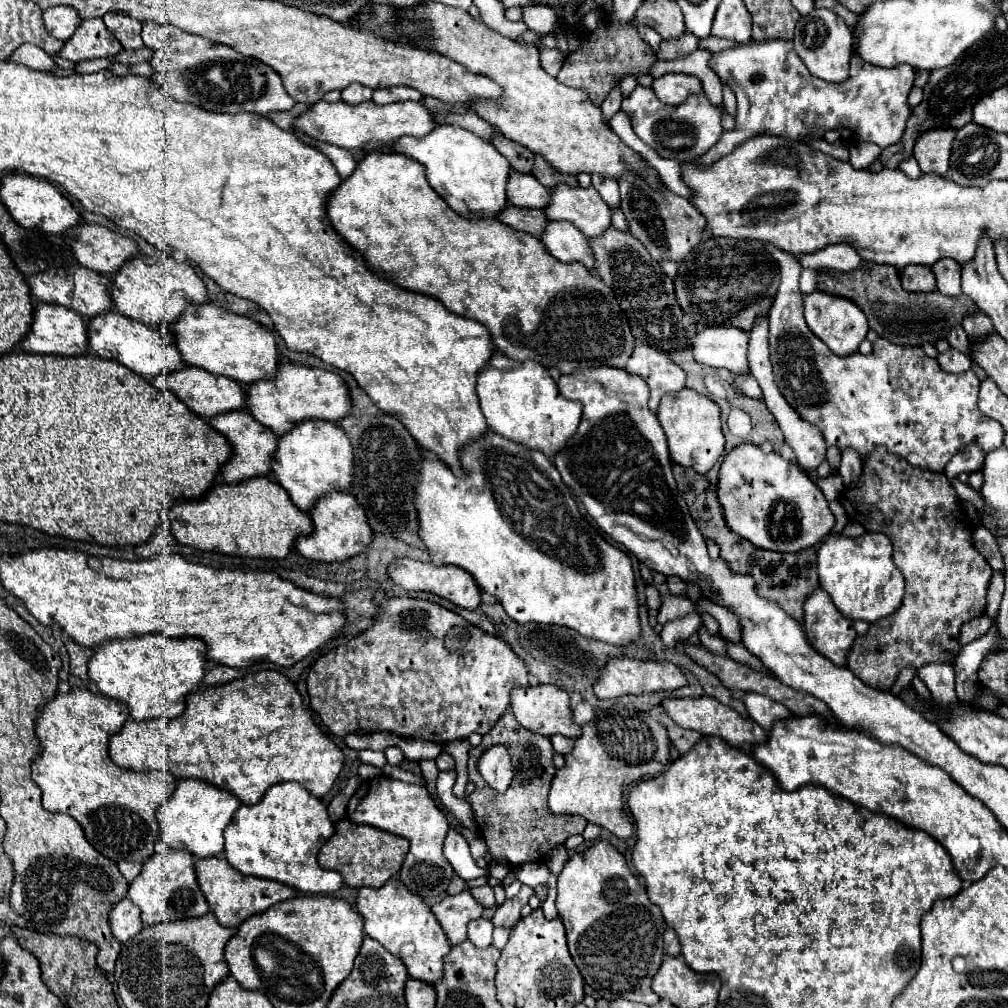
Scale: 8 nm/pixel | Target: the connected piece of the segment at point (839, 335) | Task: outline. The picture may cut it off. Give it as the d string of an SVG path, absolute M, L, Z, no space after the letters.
M820 291L804 295L804 319L810 327L810 331L818 339L822 339L834 355L840 355L840 357L848 357L848 355L856 353L860 343L866 339L868 329L870 329L868 319L858 309L856 303L852 303L844 297L836 297L836 295L820 293Z

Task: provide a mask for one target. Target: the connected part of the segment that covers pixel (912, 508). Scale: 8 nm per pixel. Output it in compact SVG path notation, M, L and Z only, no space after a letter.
M884 447L876 449L864 463L864 471L860 483L840 495L840 503L844 505L848 517L864 525L866 531L884 533L890 537L894 545L894 563L904 573L906 579L906 595L902 605L890 617L874 621L866 635L856 637L856 643L848 657L848 669L866 685L888 691L904 665L912 665L920 669L928 663L954 663L960 653L958 633L962 623L980 617L986 607L986 589L992 575L992 567L988 561L974 549L970 523L962 521L962 505L942 473L932 473L928 469L916 469L908 465L908 461L886 453Z

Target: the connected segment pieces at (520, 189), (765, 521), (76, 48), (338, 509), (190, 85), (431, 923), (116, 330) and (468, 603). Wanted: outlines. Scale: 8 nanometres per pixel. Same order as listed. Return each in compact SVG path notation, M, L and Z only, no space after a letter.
M512 171L508 181L508 199L516 207L546 209L550 201L550 189L540 185L532 175Z
M742 443L726 455L718 479L718 499L724 507L724 519L728 527L760 549L796 553L800 549L814 547L816 543L820 543L834 527L834 515L818 485L798 465L786 461L778 453L764 455L760 447L752 443Z
M98 17L98 19L82 21L76 33L64 43L58 57L80 63L98 57L116 57L116 53L120 51L122 51L120 41L112 37L104 21Z
M328 493L316 503L312 509L312 523L314 533L310 537L298 537L296 549L312 561L322 563L334 563L334 561L346 561L348 557L354 557L356 553L362 553L368 547L368 541L372 541L372 527L368 525L368 517L364 513L364 505L360 505L350 493Z
M156 21L142 23L142 39L146 47L154 49L154 59L150 61L156 69L156 81L176 97L178 101L190 101L208 111L222 113L256 113L268 115L272 111L288 111L294 107L294 99L286 93L282 77L262 61L254 57L244 57L230 49L228 45L218 45L202 37L184 33L172 25L160 25Z
M392 877L384 887L360 889L356 907L364 917L364 933L398 957L406 965L410 977L416 977L428 985L436 985L436 981L440 981L444 955L448 955L450 943L424 899L416 897L416 893L406 889L400 879Z
M118 311L106 313L102 317L94 317L88 321L88 335L90 335L90 347L92 351L102 359L118 361L120 365L128 365L128 369L140 373L144 379L158 377L166 371L178 371L186 367L174 337L160 329L146 327L144 323L138 323L130 317L124 317Z
M398 559L388 567L388 573L390 573L392 581L406 591L428 591L458 607L472 609L472 611L480 607L482 591L476 585L474 577L470 573L466 573L464 569L458 569L452 565L434 565L434 563L422 563L422 561L412 561L412 559Z

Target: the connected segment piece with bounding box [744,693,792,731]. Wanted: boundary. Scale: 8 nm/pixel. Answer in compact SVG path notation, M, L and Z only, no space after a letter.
M746 693L744 705L746 705L750 717L764 731L770 731L776 721L784 721L784 719L792 717L792 713L788 713L788 709L782 703L772 701L772 699L768 699L764 695L758 695L758 693Z

